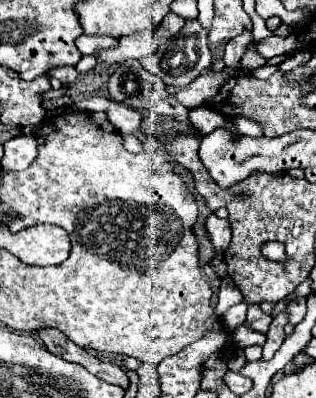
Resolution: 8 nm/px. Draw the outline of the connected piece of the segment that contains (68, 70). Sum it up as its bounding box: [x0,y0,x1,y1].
[48,66,78,84]

